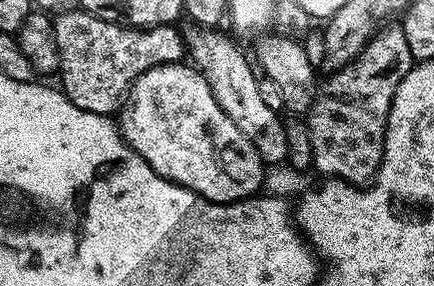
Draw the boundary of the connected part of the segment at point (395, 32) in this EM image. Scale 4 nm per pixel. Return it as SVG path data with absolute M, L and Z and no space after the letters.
M384 26L371 37L370 42L361 50L361 54L356 60L351 61L350 64L346 64L339 72L330 73L326 78L327 81L322 81L321 87L318 89L316 98L311 104L310 110L305 113L305 131L307 134L307 143L309 145L309 160L310 163L315 163L315 168L320 172L320 177L334 178L337 180L343 180L346 184L354 184L356 186L366 186L371 183L375 178L375 173L379 170L379 163L383 161L383 143L385 142L385 134L387 133L387 119L391 113L391 103L393 98L397 94L397 86L405 78L405 74L409 74L409 70L413 66L413 57L409 50L409 42L405 42L405 34L402 27Z

